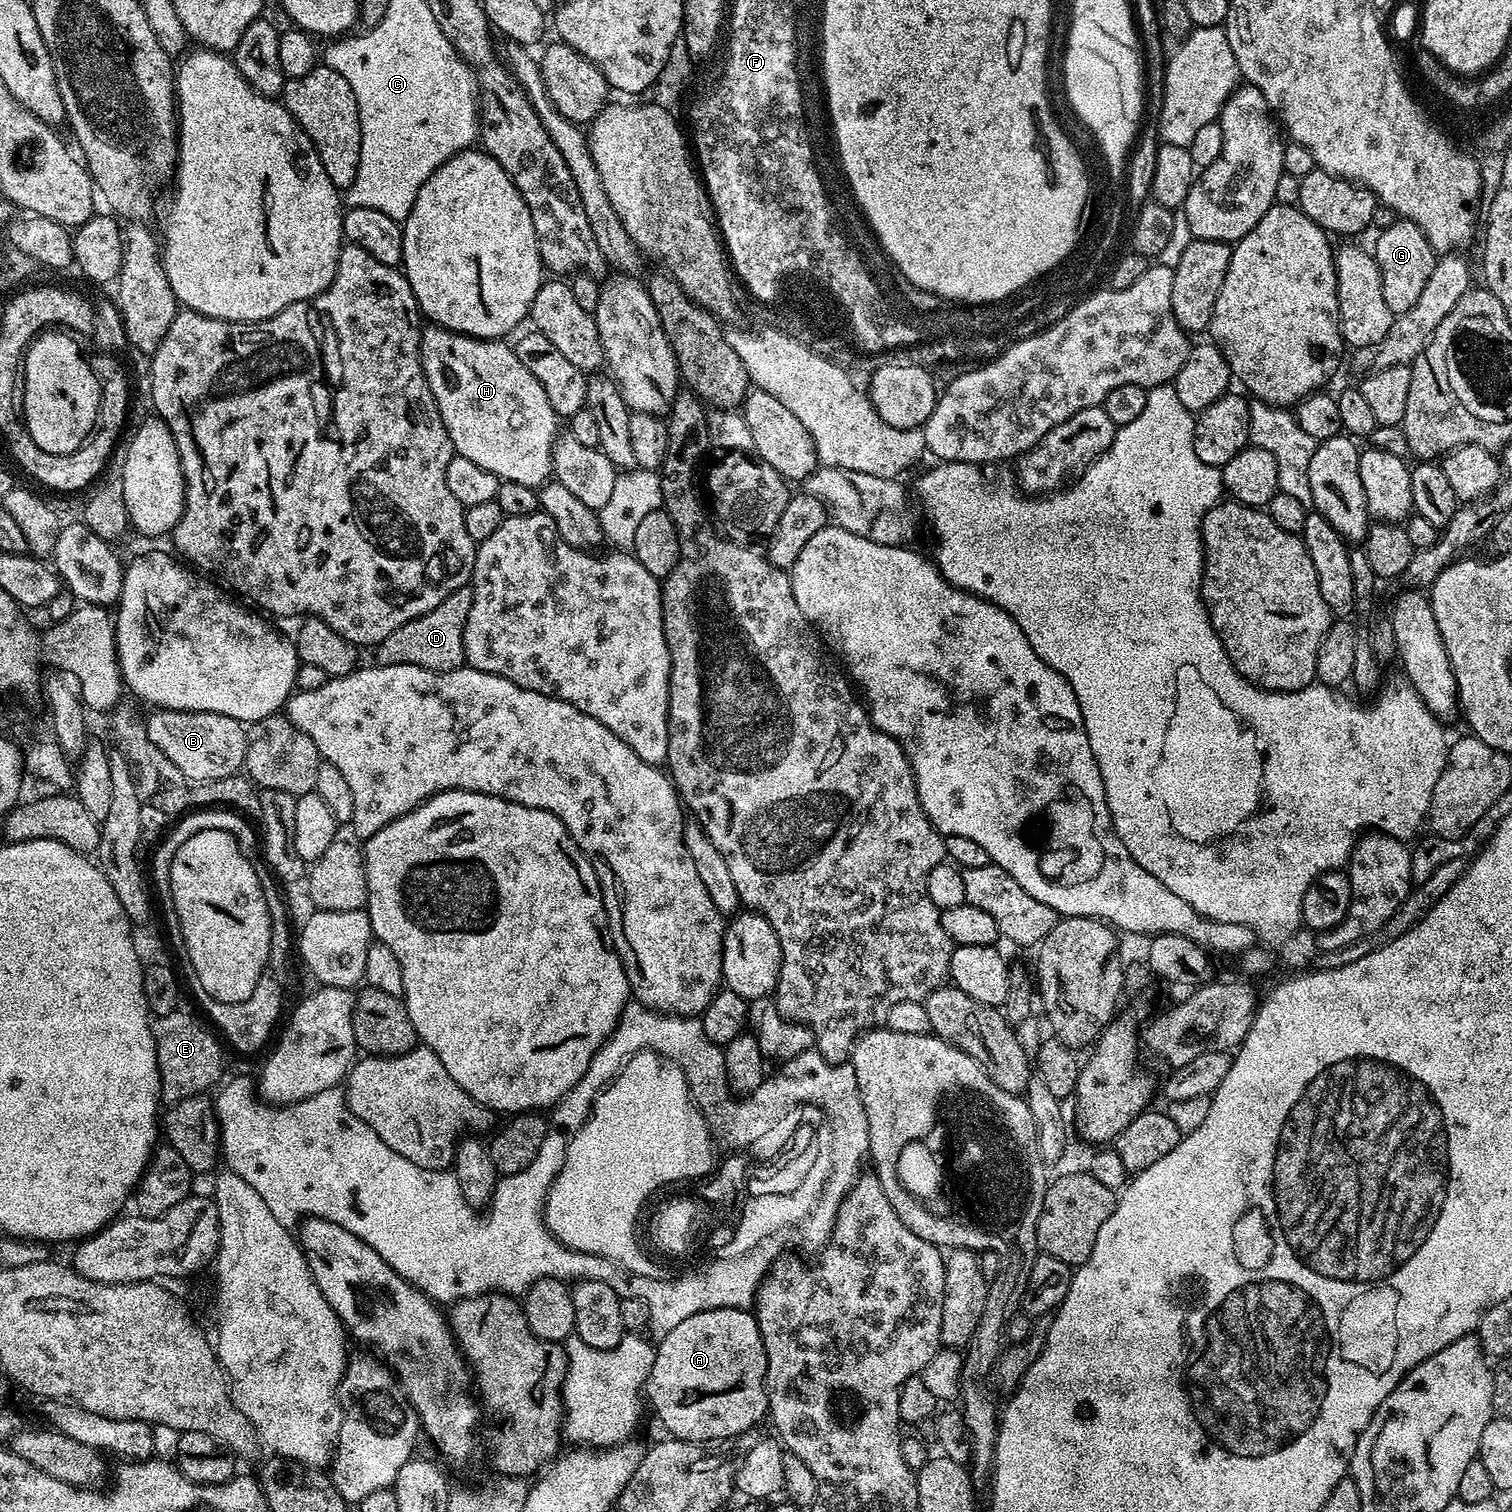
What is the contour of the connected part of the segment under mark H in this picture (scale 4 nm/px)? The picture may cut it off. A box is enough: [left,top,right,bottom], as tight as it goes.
[420,326,558,490]

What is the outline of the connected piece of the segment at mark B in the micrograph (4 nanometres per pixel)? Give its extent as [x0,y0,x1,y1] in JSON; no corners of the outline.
[146,708,248,780]

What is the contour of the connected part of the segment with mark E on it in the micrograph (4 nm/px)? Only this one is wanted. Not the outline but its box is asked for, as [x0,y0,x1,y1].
[152,1010,224,1102]

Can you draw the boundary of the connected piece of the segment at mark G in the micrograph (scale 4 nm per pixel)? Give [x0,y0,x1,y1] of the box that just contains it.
[1374,218,1438,314]

